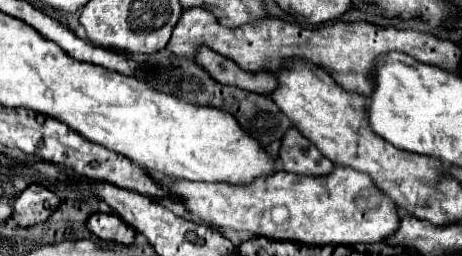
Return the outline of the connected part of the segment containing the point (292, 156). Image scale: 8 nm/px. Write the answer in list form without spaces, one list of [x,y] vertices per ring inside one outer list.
[[[295,127],[287,129],[279,147],[281,167],[289,173],[297,175],[327,175],[333,169],[333,161],[329,161],[321,151]]]

